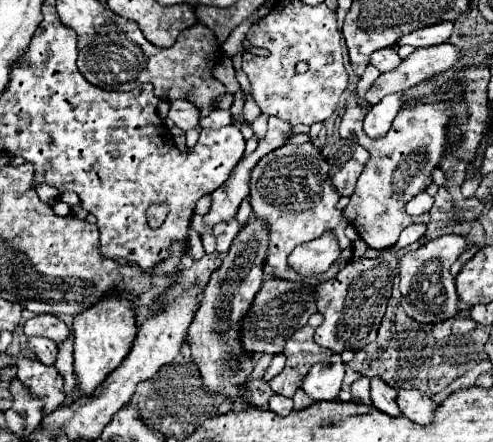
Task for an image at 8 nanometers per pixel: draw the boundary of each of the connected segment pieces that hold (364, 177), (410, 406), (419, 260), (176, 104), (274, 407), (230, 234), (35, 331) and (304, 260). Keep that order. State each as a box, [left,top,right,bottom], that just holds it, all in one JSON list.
[[339,95,451,249],[397,389,437,425],[399,235,467,323],[169,99,199,131],[269,395,293,415],[213,217,239,253],[25,315,71,345],[289,232,340,277]]

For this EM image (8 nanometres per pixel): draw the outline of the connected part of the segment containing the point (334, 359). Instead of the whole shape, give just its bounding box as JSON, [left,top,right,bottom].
[303,355,345,401]

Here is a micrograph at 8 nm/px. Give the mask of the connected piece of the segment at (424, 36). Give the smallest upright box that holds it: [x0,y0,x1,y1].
[399,21,453,47]

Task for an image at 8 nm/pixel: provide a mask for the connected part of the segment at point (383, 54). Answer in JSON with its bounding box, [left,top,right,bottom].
[371,47,401,73]

